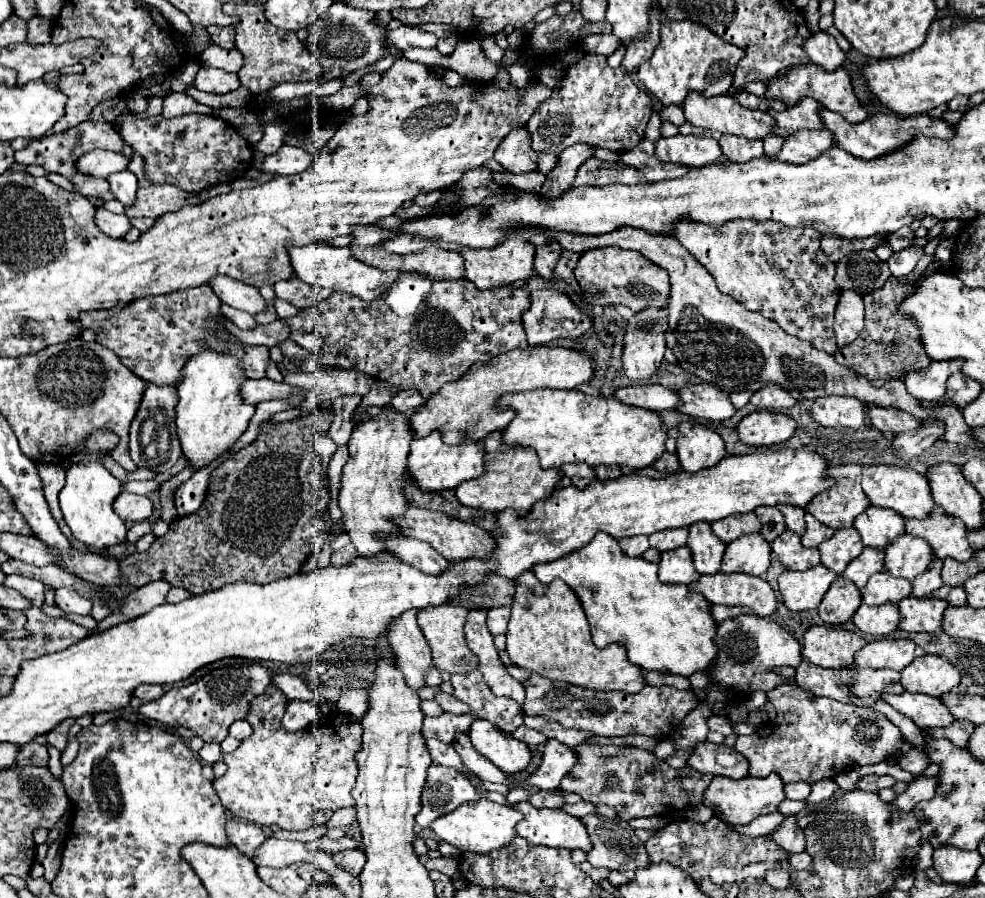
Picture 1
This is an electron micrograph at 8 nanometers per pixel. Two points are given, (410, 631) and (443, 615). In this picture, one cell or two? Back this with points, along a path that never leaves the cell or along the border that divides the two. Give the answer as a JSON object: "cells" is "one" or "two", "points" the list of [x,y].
{"cells":"two","points":[[419,611],[417,623],[431,648],[433,667]]}

